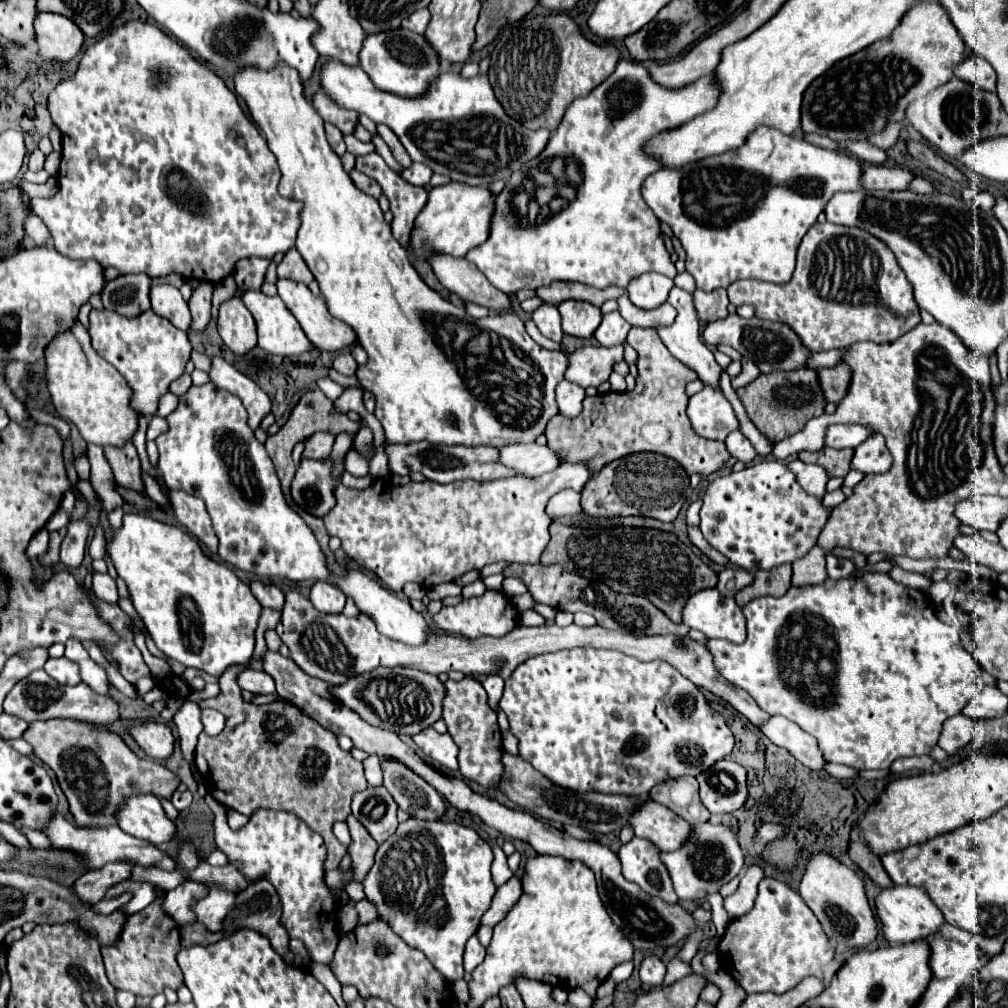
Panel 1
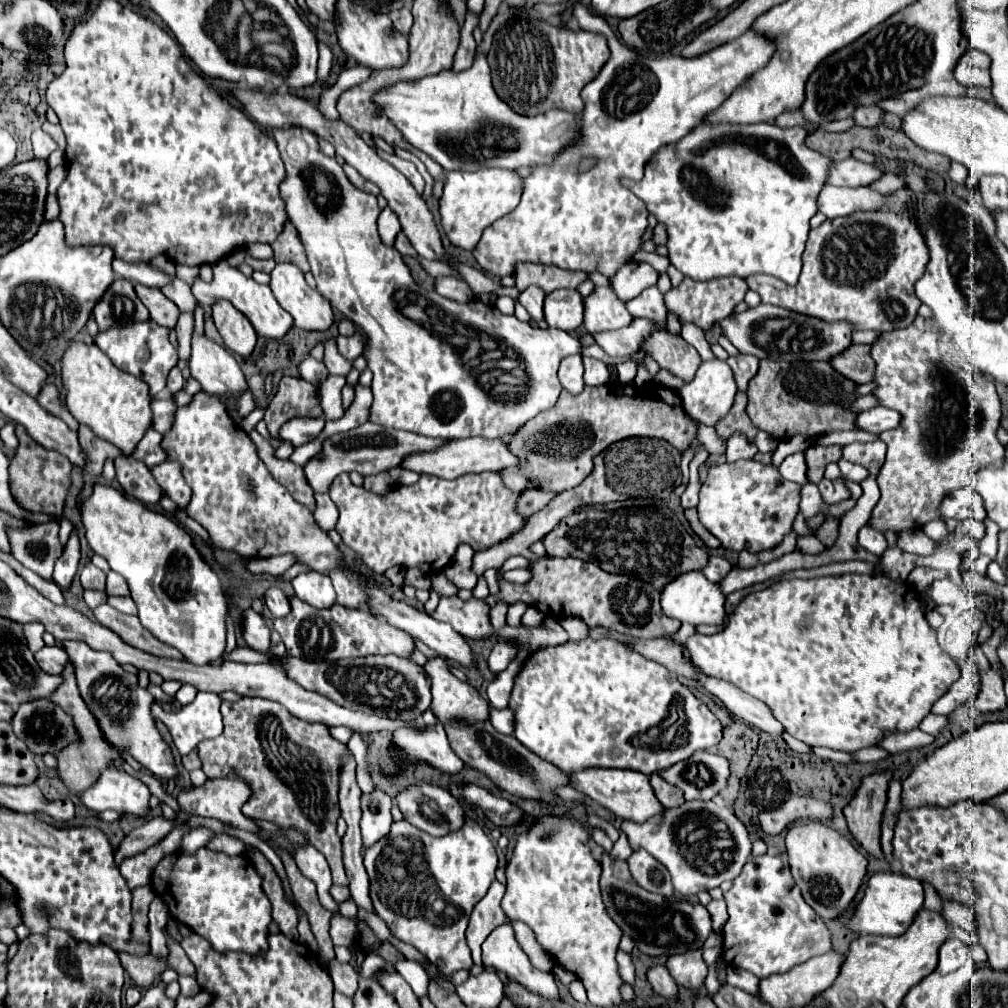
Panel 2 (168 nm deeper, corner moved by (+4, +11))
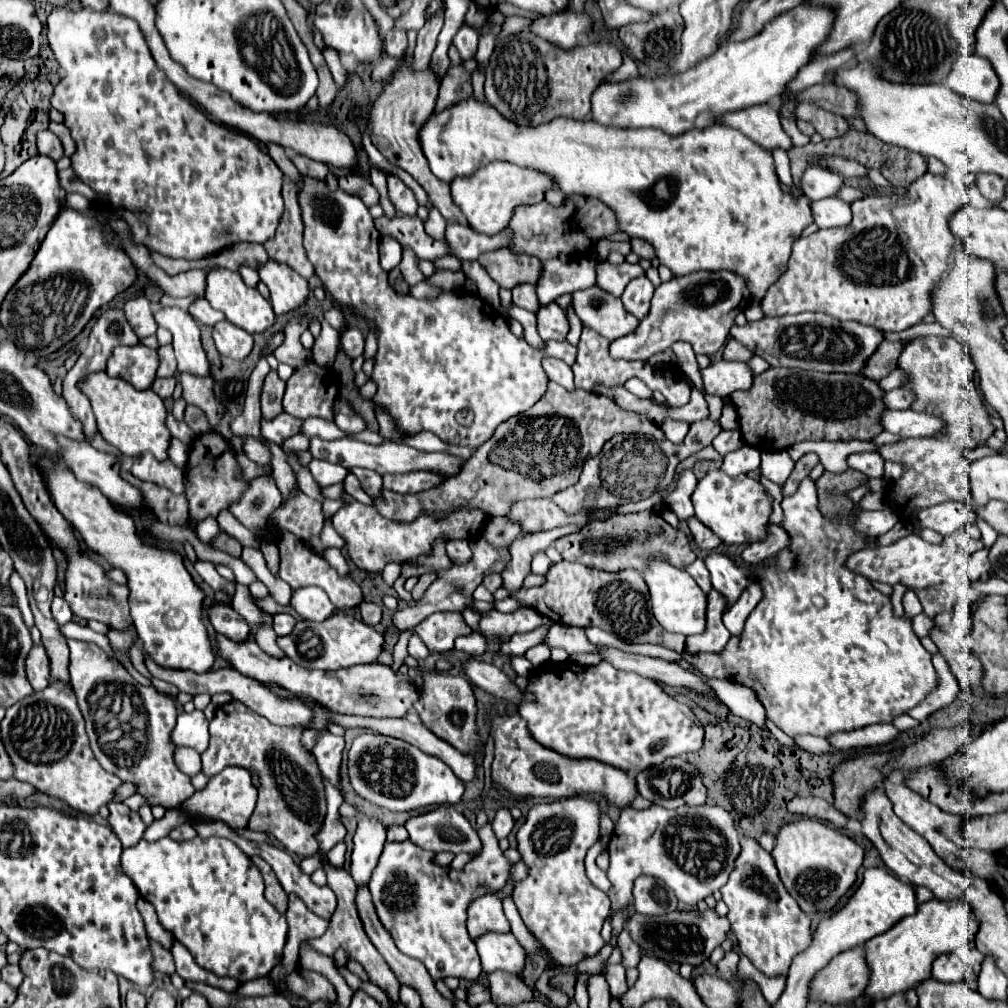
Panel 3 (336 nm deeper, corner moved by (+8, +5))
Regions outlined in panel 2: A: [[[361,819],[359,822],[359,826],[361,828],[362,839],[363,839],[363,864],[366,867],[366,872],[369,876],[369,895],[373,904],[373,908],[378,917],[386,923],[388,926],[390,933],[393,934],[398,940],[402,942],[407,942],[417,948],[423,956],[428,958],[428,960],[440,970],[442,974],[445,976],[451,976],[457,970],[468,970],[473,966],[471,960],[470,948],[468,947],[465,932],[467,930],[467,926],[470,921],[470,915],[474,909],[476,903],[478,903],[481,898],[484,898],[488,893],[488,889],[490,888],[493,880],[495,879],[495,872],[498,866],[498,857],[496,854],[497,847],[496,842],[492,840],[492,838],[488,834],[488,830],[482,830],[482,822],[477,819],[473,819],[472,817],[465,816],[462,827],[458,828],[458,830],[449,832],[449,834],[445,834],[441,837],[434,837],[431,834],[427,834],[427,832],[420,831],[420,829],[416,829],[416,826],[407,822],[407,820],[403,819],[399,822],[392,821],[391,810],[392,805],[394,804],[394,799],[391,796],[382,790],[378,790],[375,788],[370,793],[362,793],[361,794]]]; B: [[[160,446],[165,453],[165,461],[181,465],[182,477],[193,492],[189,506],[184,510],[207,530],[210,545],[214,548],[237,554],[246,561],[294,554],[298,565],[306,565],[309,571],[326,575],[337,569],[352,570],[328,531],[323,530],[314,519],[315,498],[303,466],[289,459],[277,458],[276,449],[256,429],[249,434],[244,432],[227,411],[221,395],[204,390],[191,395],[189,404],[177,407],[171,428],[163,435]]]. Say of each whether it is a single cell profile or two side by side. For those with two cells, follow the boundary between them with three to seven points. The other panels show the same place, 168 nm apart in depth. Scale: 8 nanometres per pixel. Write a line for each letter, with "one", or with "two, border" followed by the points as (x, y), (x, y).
A: two, border (393, 822), (390, 825), (389, 831), (384, 836), (364, 848)
B: two, border (249, 434), (259, 458), (269, 472), (297, 501), (311, 510)

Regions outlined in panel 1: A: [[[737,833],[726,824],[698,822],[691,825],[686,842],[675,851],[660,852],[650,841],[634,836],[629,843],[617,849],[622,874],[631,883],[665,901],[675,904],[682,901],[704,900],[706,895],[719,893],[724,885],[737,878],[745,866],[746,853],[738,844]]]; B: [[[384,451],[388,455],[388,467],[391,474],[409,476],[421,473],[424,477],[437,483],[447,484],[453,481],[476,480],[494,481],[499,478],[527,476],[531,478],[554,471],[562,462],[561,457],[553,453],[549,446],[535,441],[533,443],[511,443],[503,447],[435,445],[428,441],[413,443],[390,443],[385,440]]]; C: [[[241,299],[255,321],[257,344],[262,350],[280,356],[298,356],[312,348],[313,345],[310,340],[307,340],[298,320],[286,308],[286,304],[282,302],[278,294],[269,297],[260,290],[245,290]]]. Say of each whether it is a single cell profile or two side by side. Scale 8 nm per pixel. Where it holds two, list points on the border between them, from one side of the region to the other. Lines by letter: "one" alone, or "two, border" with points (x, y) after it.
A: two, border (661, 852), (658, 855), (658, 859), (669, 874), (673, 891), (679, 902)
B: two, border (497, 448), (497, 461), (504, 467), (520, 474)
C: one

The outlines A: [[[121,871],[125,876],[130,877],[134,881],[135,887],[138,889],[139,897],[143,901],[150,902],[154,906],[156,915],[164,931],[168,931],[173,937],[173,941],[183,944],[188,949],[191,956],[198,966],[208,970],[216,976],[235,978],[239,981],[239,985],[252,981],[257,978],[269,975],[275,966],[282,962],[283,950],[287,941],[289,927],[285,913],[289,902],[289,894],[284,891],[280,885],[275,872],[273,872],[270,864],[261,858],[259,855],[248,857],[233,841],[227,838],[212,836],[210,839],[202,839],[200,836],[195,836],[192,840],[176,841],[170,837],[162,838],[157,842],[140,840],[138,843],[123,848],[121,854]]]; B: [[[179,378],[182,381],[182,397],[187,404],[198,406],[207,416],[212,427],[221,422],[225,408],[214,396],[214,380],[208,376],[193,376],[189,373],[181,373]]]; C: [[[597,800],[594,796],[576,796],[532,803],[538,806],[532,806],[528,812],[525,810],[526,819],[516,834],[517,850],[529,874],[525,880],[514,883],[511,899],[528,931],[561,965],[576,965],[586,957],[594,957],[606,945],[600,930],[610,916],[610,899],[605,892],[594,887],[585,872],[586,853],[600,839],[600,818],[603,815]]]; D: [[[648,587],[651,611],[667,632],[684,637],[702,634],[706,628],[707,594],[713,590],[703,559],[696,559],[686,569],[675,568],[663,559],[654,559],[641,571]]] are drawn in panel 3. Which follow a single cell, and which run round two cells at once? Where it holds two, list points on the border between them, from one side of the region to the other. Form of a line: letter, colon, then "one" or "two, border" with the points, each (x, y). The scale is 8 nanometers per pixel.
A: two, border (251, 857), (251, 861), (263, 879), (264, 896), (280, 912), (284, 913)
B: one
C: one
D: two, border (686, 569), (687, 573), (706, 594)

